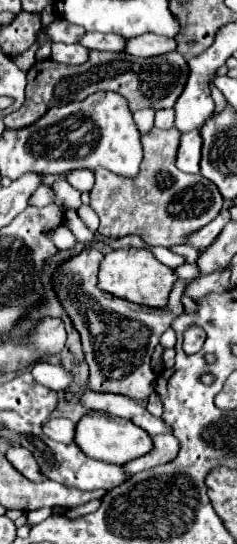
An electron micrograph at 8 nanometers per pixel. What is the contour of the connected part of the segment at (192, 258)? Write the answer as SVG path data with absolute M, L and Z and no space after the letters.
M190 245L173 246L170 250L183 256L187 263L195 263L195 261L197 261L197 257L199 257L199 253L201 253L201 251L197 251L197 249L191 249Z

